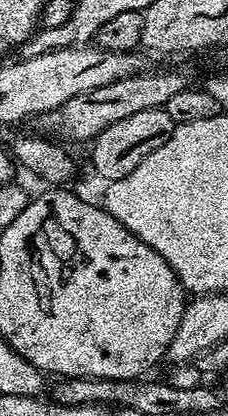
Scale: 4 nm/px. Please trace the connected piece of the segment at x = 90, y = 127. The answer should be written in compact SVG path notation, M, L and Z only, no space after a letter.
M146 69L139 75L116 79L111 81L111 85L103 85L99 89L91 89L87 93L71 97L71 101L48 112L43 122L47 130L54 131L49 132L54 136L62 135L63 138L74 139L77 143L83 142L84 139L92 141L99 133L103 133L103 129L107 129L107 125L115 125L115 121L123 121L134 113L143 113L143 109L164 108L165 103L175 97L175 93L184 91L190 83L191 79L181 71Z

